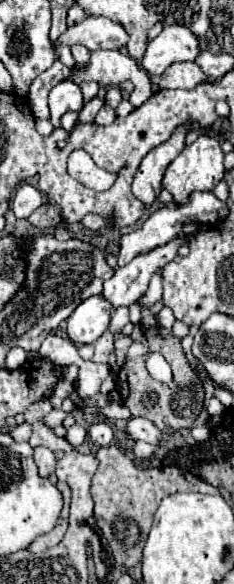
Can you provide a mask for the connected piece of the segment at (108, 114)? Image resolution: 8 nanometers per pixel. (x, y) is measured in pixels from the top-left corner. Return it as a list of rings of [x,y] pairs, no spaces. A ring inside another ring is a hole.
[[[104,105],[100,111],[98,111],[98,115],[96,115],[96,123],[98,125],[110,125],[112,121],[116,119],[116,111],[110,107],[110,105]]]

